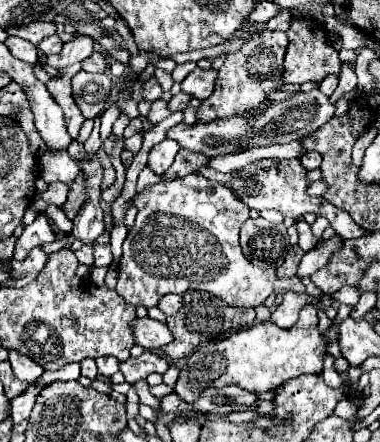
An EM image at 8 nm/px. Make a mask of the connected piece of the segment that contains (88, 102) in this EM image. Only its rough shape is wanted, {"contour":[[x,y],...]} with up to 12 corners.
{"contour":[[79,71],[73,99],[85,119],[97,117],[111,93],[107,73]]}

